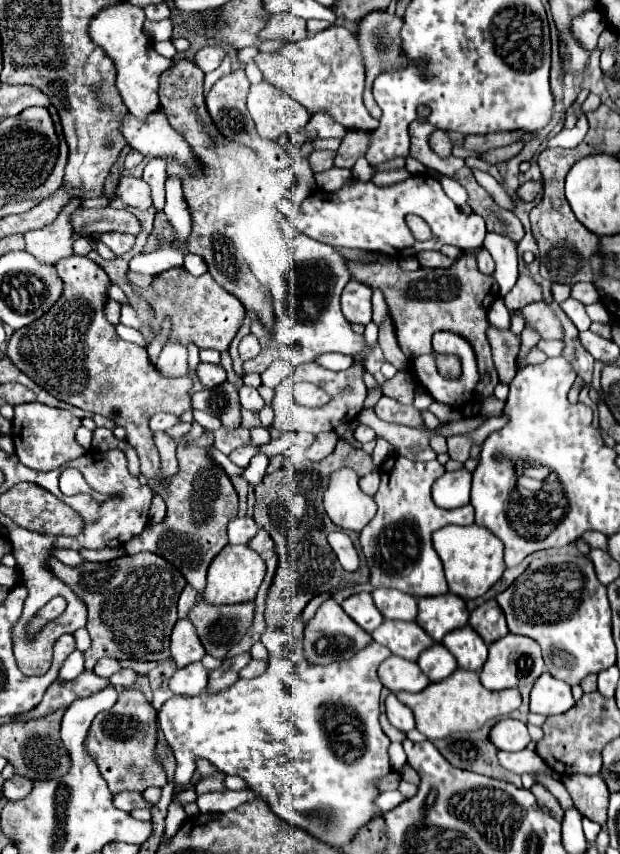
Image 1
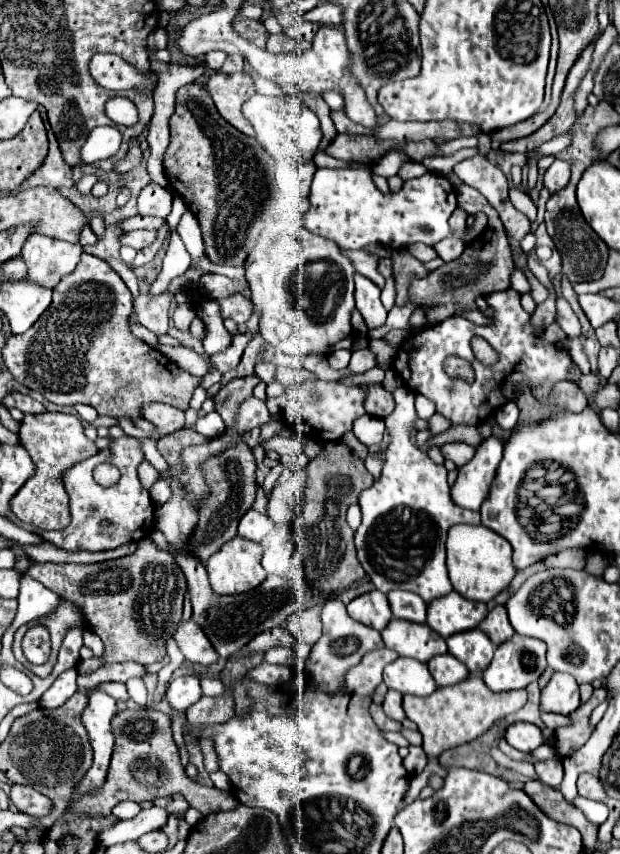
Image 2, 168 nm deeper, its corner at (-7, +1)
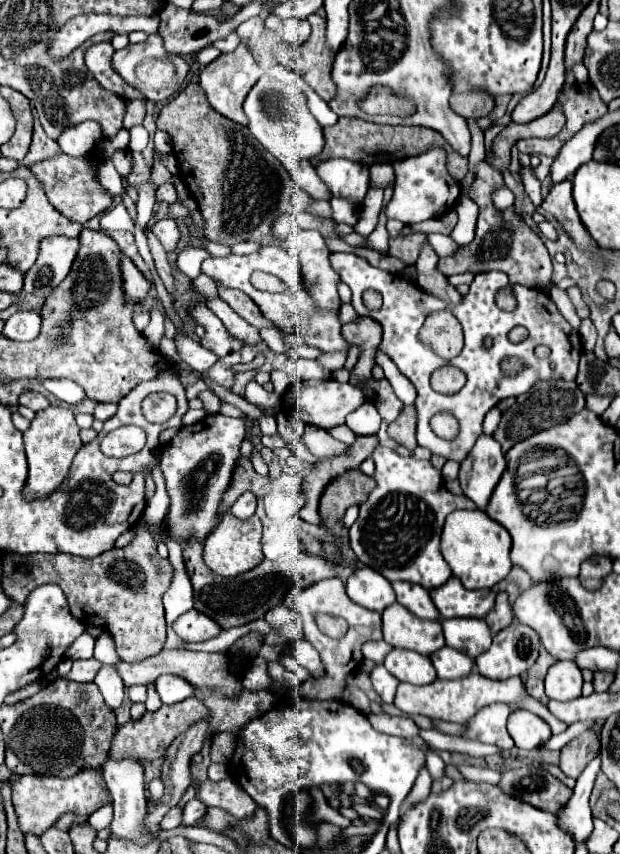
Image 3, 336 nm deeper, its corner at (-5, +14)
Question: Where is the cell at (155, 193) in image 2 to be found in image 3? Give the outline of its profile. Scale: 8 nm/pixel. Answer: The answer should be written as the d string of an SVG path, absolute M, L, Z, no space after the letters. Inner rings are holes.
M171 183L167 185L161 185L157 189L157 201L165 201L165 203L175 203L177 201L177 193L175 193L175 187Z

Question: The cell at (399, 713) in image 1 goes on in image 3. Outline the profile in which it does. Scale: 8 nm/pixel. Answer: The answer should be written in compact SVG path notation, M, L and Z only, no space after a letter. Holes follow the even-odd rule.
M375 665L373 671L371 671L371 683L373 683L373 689L377 691L377 695L383 699L383 703L391 703L393 697L395 697L395 689L399 685L397 677L393 677L385 665Z

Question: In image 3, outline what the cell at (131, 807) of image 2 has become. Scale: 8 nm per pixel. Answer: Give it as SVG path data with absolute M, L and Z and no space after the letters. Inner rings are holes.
M107 805L107 807L101 807L97 813L93 813L89 817L89 825L95 829L95 831L101 831L101 829L107 829L113 821L113 807Z

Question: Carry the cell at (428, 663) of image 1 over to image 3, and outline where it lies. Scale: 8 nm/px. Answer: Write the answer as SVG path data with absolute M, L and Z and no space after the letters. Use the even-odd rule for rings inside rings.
M447 645L431 655L431 661L437 669L439 679L461 679L467 677L473 669L473 659L465 657L465 653L457 649L449 649Z

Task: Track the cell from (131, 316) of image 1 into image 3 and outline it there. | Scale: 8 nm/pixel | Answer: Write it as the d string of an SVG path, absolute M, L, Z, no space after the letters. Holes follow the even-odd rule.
M179 333L175 343L177 343L177 351L183 357L183 361L187 361L189 365L195 365L195 369L201 373L207 371L219 359L215 353L209 353L205 347L193 341L187 333Z

